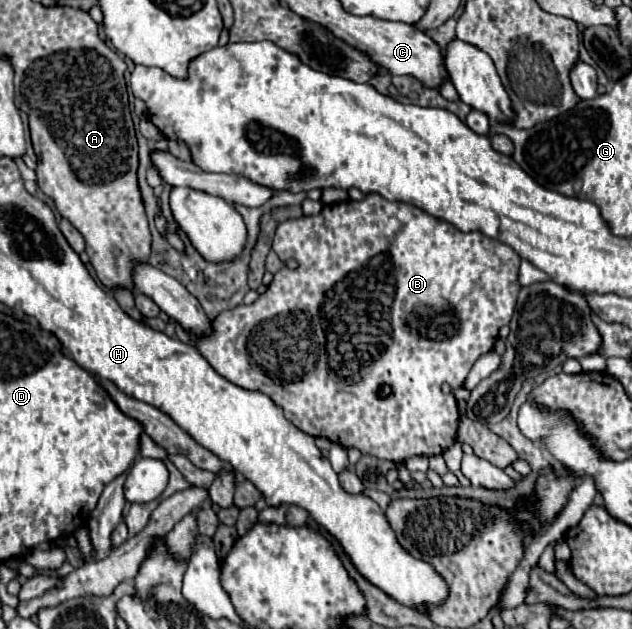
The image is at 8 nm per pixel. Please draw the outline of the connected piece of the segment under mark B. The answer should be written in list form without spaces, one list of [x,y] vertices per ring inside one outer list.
[[[366,194],[364,200],[356,202],[356,200],[346,200],[346,202],[338,202],[338,204],[328,204],[322,208],[320,214],[316,216],[302,216],[302,218],[292,218],[292,220],[286,220],[282,224],[278,224],[276,228],[276,234],[274,234],[274,240],[272,240],[272,250],[278,254],[280,260],[290,260],[294,258],[298,262],[298,268],[296,270],[288,270],[288,268],[282,268],[274,274],[270,286],[266,288],[264,294],[258,296],[256,302],[252,304],[240,304],[232,310],[224,310],[220,312],[214,320],[210,320],[210,326],[212,326],[212,332],[206,334],[206,336],[194,336],[190,332],[190,336],[194,338],[194,344],[196,344],[196,350],[208,360],[208,364],[212,364],[212,368],[216,368],[216,372],[220,372],[220,376],[224,376],[226,380],[232,380],[236,386],[242,386],[242,388],[248,388],[248,390],[260,390],[268,396],[272,396],[272,400],[284,408],[284,416],[300,430],[304,430],[306,434],[310,436],[324,436],[328,438],[330,442],[336,442],[340,446],[346,446],[346,448],[358,448],[362,454],[370,454],[370,456],[376,456],[376,458],[382,458],[382,460],[392,460],[392,462],[402,462],[410,456],[436,456],[436,454],[442,454],[446,448],[450,448],[456,440],[456,430],[458,430],[458,422],[460,422],[460,414],[458,414],[458,404],[456,404],[456,396],[452,394],[454,388],[460,388],[462,382],[466,380],[472,364],[486,352],[490,352],[494,348],[494,342],[498,338],[498,330],[508,324],[512,320],[512,314],[514,314],[514,308],[516,308],[516,298],[518,298],[518,292],[520,292],[520,282],[518,282],[518,268],[520,268],[520,256],[516,256],[516,252],[512,252],[512,248],[508,248],[506,244],[500,244],[498,240],[488,240],[488,236],[484,234],[478,234],[478,232],[456,232],[456,228],[452,228],[452,224],[444,222],[444,220],[436,220],[434,216],[428,216],[428,212],[420,210],[420,208],[412,208],[410,204],[392,204],[390,200],[384,200],[384,196],[380,194]]]

